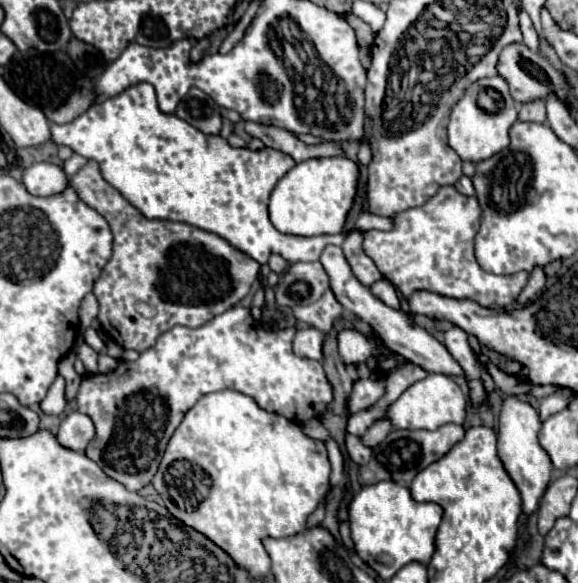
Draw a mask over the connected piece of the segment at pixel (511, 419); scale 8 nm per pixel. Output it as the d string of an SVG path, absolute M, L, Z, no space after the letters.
M509 395L499 411L499 431L497 431L497 451L499 451L499 459L505 467L505 471L509 473L509 477L513 479L515 487L519 489L521 497L523 497L523 513L531 515L537 505L541 495L545 493L545 487L551 481L551 473L553 473L553 463L547 455L547 451L539 445L537 441L537 433L541 429L541 419L539 413L525 401L517 399L515 395Z

